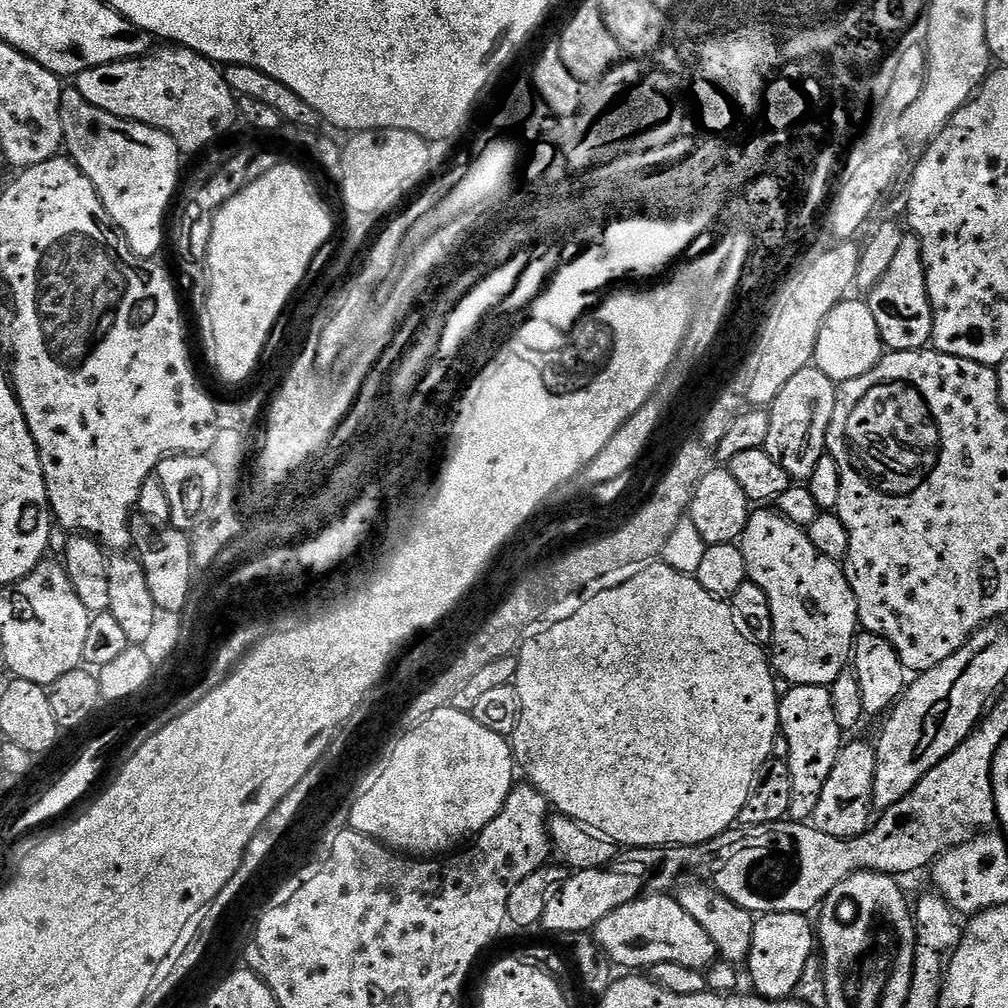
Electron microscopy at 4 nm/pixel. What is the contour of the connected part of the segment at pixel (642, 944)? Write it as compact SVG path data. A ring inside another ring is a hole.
M645 894L639 900L630 902L626 906L620 906L614 910L614 914L606 914L602 922L594 929L594 939L599 945L600 952L604 953L613 965L621 964L624 970L648 970L654 964L662 962L674 962L678 966L707 970L716 963L718 953L714 942L710 942L710 934L682 910L679 899L668 894Z

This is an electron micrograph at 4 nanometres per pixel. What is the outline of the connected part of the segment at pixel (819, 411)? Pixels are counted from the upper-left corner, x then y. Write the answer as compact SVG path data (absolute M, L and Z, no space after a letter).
M809 366L798 370L782 390L778 390L778 398L767 409L770 418L770 430L766 433L764 451L786 470L793 481L806 482L810 474L814 474L814 466L818 466L818 458L826 454L828 446L828 427L836 405L837 381L826 378L822 370Z

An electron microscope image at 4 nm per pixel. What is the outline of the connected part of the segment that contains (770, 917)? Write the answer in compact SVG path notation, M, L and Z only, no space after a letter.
M803 912L763 913L756 920L746 969L752 975L755 995L766 1000L787 1000L795 993L806 960L814 955L814 924Z

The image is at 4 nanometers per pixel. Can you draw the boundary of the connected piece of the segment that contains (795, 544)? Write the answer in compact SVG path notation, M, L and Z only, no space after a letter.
M767 507L760 508L751 513L746 522L746 530L739 538L740 549L742 550L742 558L746 558L746 570L748 571L748 579L753 580L758 586L762 586L762 590L766 594L766 598L770 602L770 614L772 615L772 642L770 645L770 663L774 669L775 675L781 681L789 680L789 685L809 684L810 686L830 686L838 678L838 674L842 674L850 664L852 655L852 645L858 635L858 621L856 618L856 599L850 590L847 578L844 577L843 567L837 561L826 558L814 546L814 542L810 539L807 531L801 525L795 524L786 517L780 515L775 510L769 510Z

